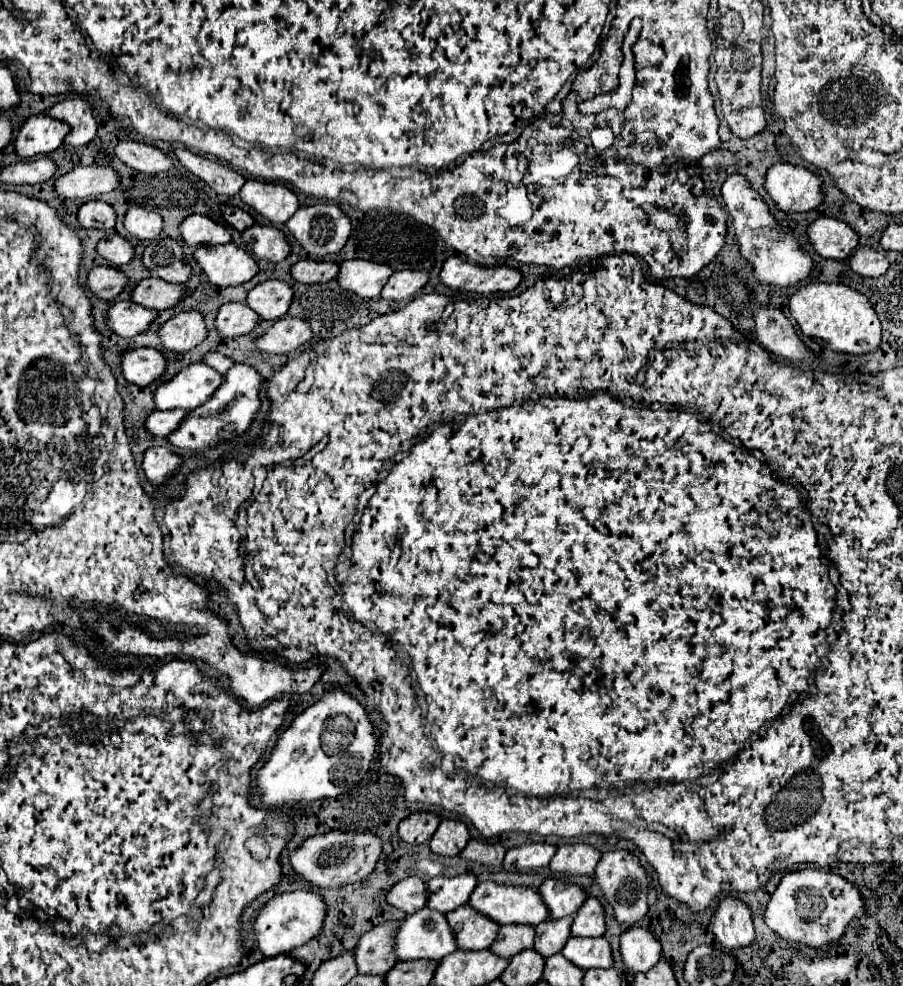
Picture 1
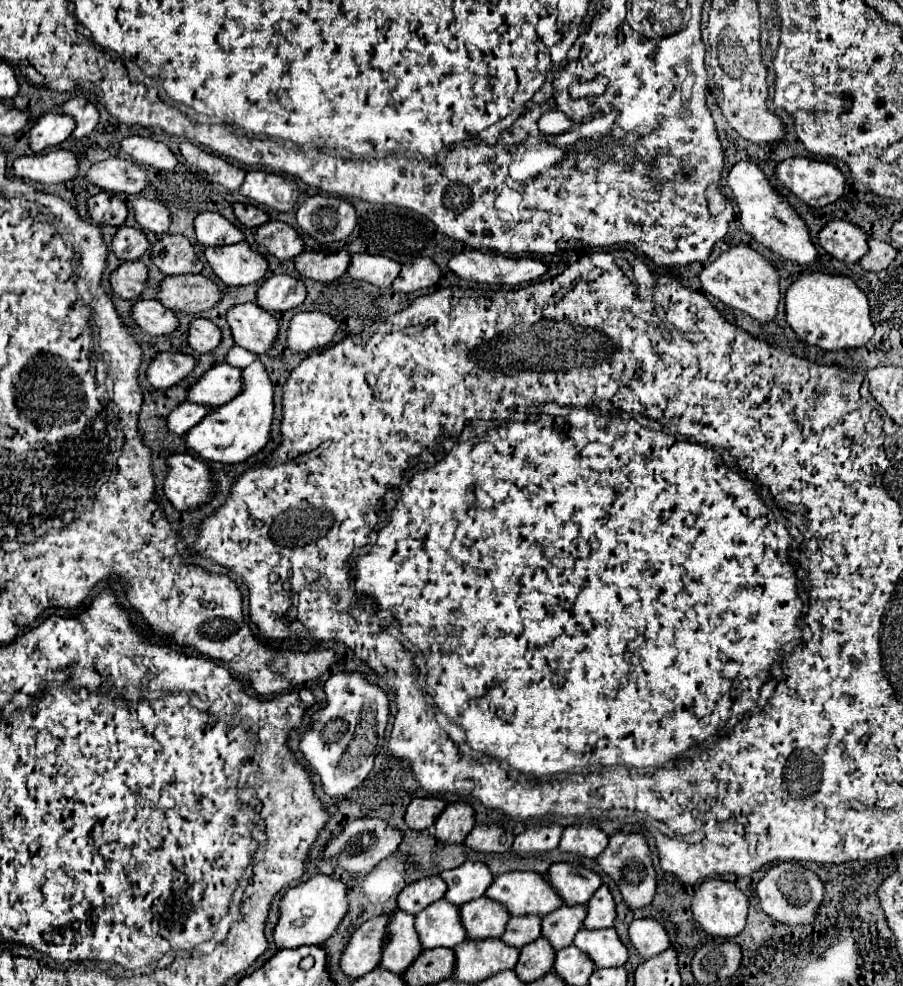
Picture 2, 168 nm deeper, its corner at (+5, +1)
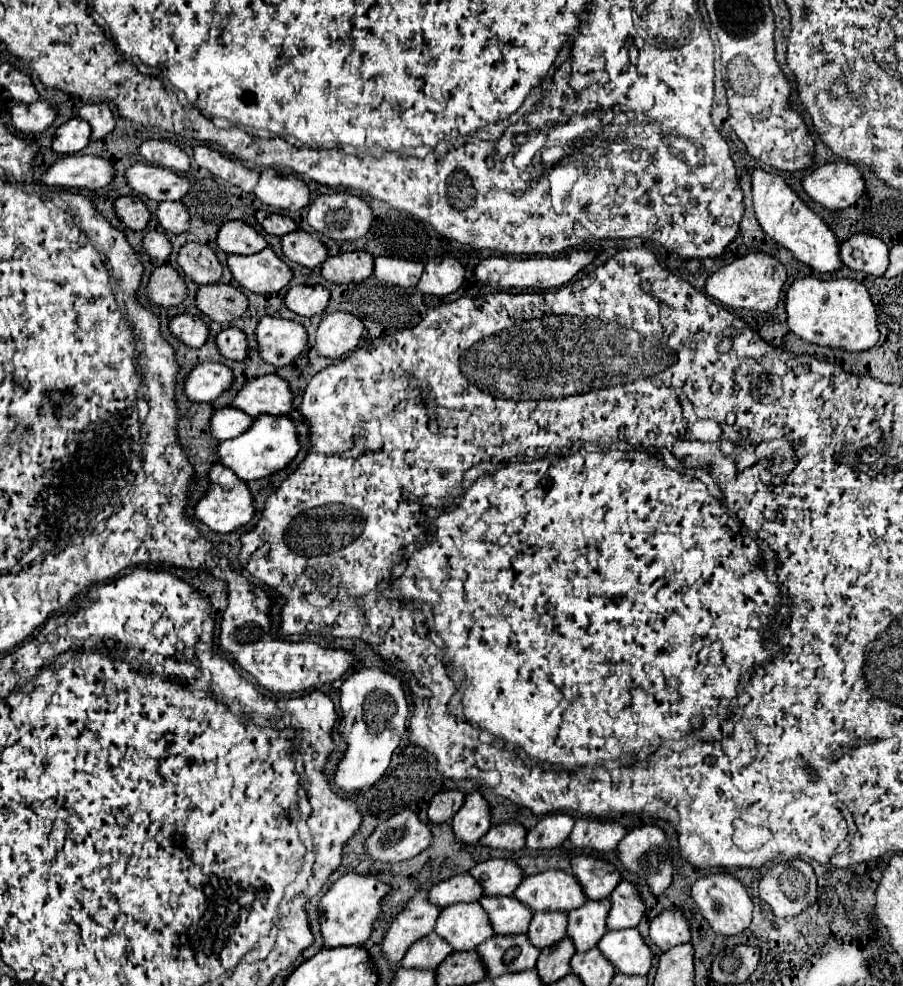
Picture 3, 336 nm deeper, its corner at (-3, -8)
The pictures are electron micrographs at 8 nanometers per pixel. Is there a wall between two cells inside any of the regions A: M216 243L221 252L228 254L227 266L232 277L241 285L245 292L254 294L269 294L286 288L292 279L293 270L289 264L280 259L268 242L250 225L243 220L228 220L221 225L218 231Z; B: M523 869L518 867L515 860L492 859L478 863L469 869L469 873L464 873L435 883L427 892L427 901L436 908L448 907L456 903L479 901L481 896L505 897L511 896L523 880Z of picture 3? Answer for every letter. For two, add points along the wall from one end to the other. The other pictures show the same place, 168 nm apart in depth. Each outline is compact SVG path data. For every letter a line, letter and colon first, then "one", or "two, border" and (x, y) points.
A: two, border (267, 246), (253, 253), (230, 253), (228, 255)
B: two, border (468, 875), (480, 886), (482, 894)

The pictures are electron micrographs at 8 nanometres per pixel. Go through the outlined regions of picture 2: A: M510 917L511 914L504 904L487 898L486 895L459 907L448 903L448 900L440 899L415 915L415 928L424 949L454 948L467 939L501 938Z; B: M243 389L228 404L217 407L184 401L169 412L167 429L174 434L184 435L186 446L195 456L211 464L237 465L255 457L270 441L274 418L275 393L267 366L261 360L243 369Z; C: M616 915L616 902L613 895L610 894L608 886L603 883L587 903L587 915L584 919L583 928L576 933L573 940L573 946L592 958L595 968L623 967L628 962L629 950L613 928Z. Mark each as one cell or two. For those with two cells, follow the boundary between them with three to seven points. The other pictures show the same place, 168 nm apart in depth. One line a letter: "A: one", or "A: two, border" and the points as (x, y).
A: two, border (459, 907), (460, 922), (467, 938)
B: two, border (213, 407), (199, 421), (185, 435)
C: two, border (583, 927), (588, 929), (612, 927)

